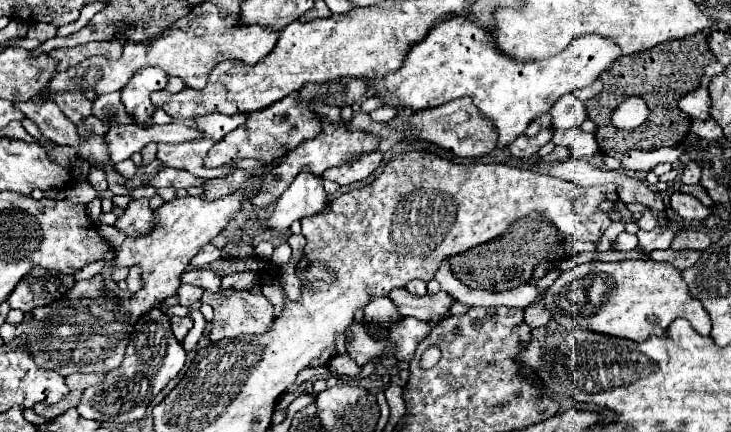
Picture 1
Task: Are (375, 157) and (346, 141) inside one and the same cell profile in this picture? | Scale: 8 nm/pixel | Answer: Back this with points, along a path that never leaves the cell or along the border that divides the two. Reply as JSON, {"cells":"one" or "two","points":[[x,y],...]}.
{"cells":"two","points":[[322,177],[323,172],[329,168],[350,164],[358,157],[363,157],[365,154],[377,151]]}

